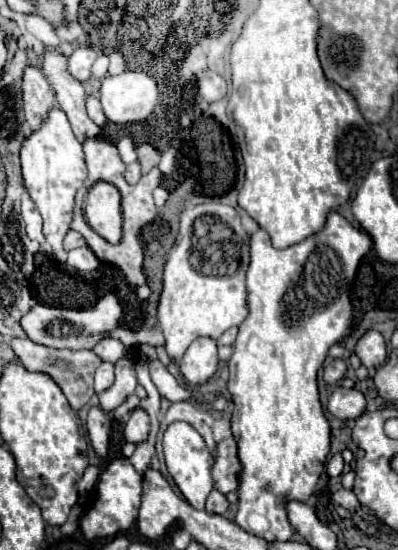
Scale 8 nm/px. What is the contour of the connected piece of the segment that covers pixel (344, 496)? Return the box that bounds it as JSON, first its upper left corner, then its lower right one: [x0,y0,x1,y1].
[332,490,360,512]

